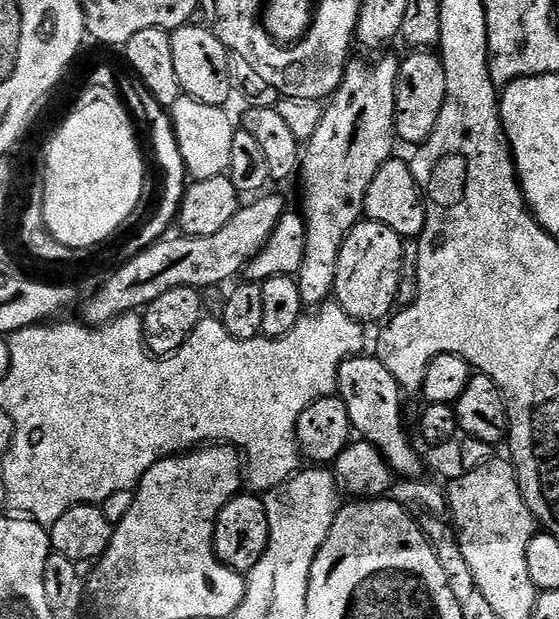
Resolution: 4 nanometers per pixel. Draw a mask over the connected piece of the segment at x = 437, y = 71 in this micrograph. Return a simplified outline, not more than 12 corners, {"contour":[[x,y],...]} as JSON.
{"contour":[[440,53],[400,59],[395,134],[420,144],[447,96]]}

